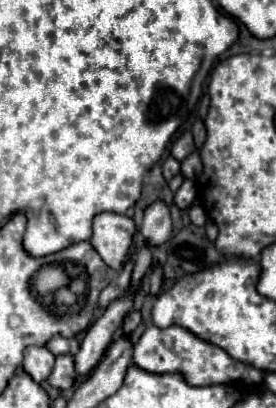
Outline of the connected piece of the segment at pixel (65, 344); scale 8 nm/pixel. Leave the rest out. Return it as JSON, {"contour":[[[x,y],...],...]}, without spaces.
{"contour":[[[55,334],[49,342],[47,342],[47,348],[59,356],[59,354],[77,354],[79,350],[79,342],[75,338],[65,338],[61,334]]]}

